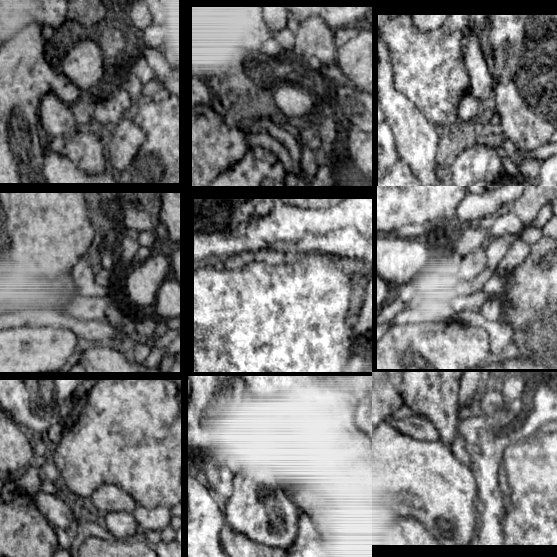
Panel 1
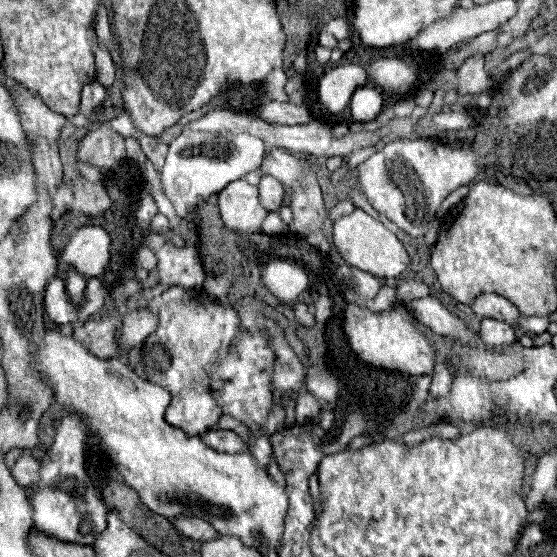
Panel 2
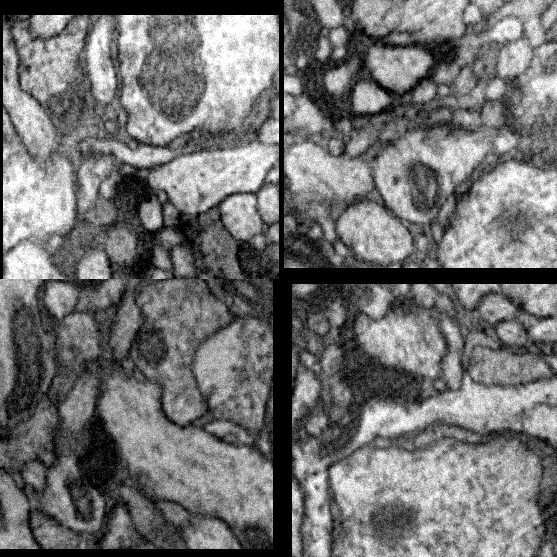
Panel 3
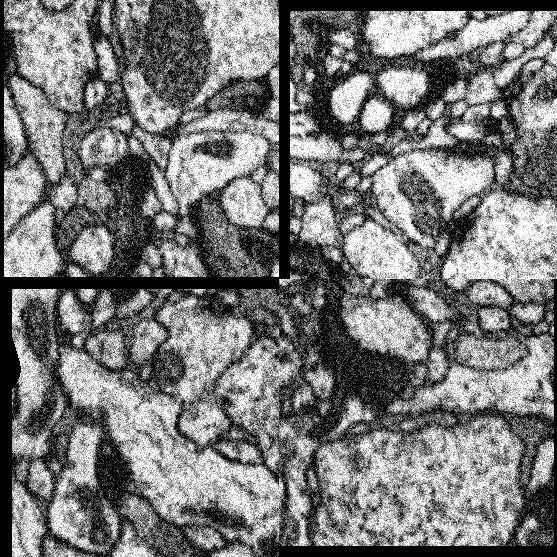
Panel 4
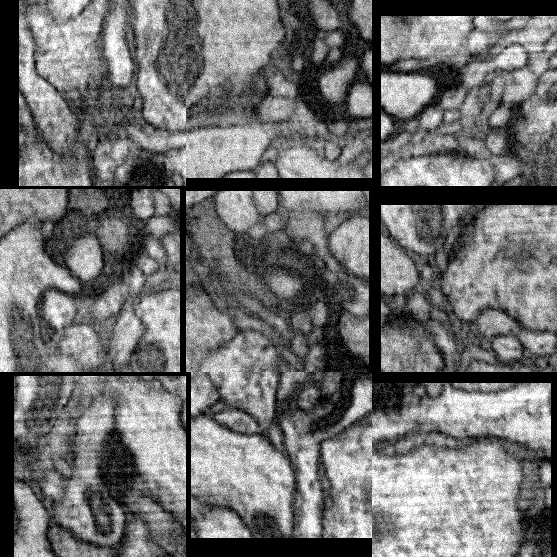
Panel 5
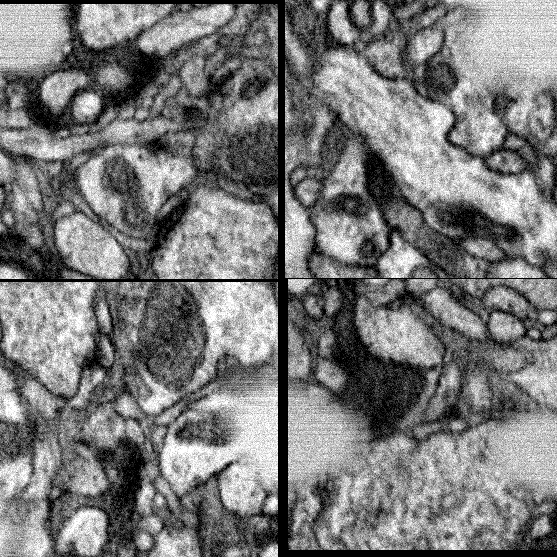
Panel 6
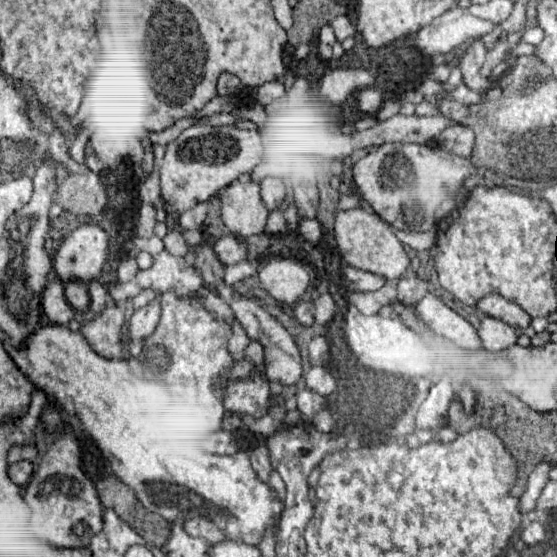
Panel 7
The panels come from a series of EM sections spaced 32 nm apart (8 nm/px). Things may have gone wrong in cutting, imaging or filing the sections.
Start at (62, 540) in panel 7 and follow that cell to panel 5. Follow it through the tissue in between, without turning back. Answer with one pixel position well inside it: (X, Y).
(88, 510)

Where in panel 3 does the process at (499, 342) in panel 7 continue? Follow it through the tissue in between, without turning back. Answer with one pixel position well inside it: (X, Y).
(512, 333)

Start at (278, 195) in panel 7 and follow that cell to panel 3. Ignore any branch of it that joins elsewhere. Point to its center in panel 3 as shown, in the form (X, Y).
(270, 207)

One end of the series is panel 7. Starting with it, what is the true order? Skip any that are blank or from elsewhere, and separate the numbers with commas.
7, 6, 2, 4, 1, 5, 3

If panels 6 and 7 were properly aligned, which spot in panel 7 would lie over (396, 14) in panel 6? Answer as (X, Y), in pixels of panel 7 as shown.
(112, 294)

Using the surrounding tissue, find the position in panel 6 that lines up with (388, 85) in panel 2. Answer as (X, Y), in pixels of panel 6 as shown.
(108, 89)

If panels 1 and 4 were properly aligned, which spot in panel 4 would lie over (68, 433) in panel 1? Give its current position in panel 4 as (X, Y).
(456, 249)

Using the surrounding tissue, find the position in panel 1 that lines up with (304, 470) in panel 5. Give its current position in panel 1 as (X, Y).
(485, 477)

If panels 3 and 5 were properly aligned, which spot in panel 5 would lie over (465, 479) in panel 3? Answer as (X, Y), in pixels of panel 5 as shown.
(445, 485)

